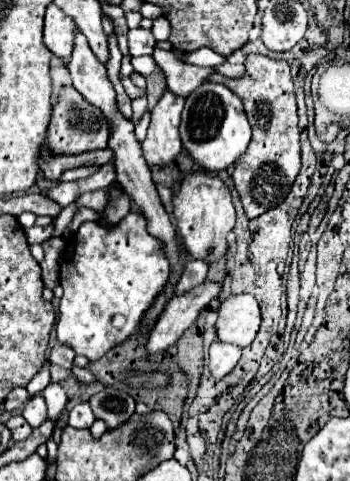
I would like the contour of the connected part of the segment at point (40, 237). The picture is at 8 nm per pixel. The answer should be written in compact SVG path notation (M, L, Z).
M48 224L48 226L32 226L26 232L28 232L28 243L30 245L40 244L40 242L44 242L44 240L48 240L52 236L54 224Z

